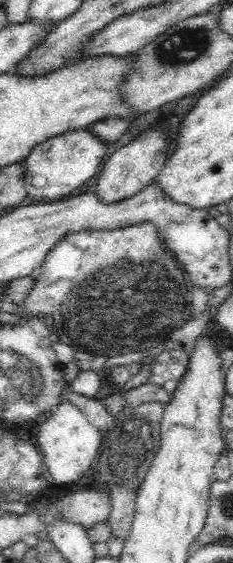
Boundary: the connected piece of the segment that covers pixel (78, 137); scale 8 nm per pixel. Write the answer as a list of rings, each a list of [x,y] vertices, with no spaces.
[[[85,130],[67,132],[43,140],[22,161],[26,173],[24,186],[28,191],[28,198],[33,197],[41,201],[41,199],[61,199],[69,195],[80,185],[97,177],[107,157],[105,155],[107,149],[113,149],[113,146]]]

